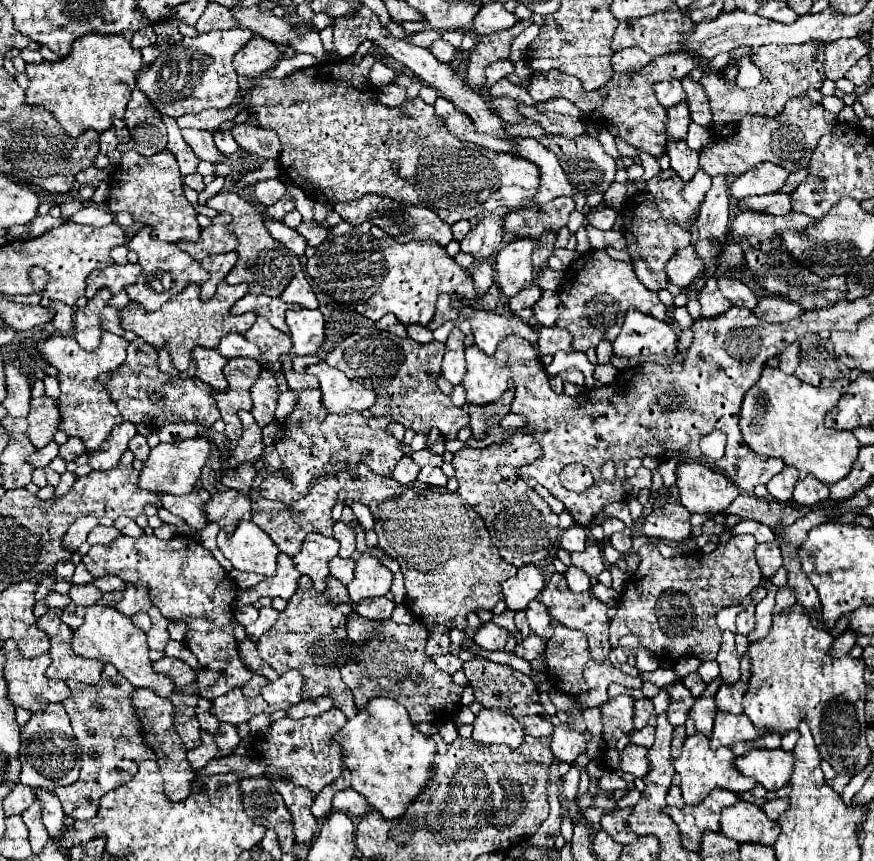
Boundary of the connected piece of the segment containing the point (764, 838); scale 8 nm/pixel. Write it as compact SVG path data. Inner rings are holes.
M738 801L722 811L720 831L738 843L774 845L780 835L780 825L766 817L766 813L748 801Z

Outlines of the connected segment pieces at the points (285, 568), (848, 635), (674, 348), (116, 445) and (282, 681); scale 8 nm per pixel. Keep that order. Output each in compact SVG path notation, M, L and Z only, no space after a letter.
M280 553L278 555L278 573L274 577L266 577L256 587L242 589L238 593L238 601L246 603L246 605L254 605L262 597L282 597L282 599L290 599L292 593L298 587L298 579L300 579L300 573L294 567L292 559L288 555L284 555L284 553Z
M846 629L842 635L838 635L832 645L832 657L842 657L844 653L848 653L852 649L852 645L856 643L856 637L858 637L858 633L854 629Z
M628 309L620 335L614 341L614 355L646 357L650 353L668 357L678 355L678 335L668 323L654 321L654 317L642 315L636 309Z
M124 421L122 425L118 425L116 431L112 431L112 437L108 437L108 441L104 441L104 445L100 445L100 449L96 449L96 453L92 451L90 467L92 469L112 469L120 461L124 451L128 449L130 439L134 435L136 435L134 423Z
M290 669L284 675L280 675L276 681L270 681L262 687L260 695L268 701L270 711L278 709L290 709L292 705L302 701L302 689L304 689L304 677L300 671Z

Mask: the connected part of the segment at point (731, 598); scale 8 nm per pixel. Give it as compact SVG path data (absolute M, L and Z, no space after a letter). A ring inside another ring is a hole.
M732 535L728 545L718 545L716 551L710 555L690 553L690 555L664 559L652 545L640 547L638 551L640 565L636 573L628 577L618 601L616 617L610 621L610 645L616 647L620 637L632 633L638 637L638 643L642 647L646 647L660 661L666 661L666 663L672 663L686 655L700 657L702 661L716 659L716 653L722 641L720 629L716 627L716 619L714 619L716 613L722 607L738 605L762 581L760 567L756 565L756 559L754 559L754 547L756 547L756 539L752 535Z

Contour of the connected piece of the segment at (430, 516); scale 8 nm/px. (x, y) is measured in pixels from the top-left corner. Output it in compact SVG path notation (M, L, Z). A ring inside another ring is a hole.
M358 465L356 469L346 469L344 473L340 473L340 477L336 477L338 479L338 483L340 483L340 493L338 493L338 499L340 501L360 501L360 503L364 503L370 511L372 511L372 515L374 515L374 531L376 531L376 535L378 535L378 545L390 555L390 557L394 557L398 563L400 563L400 567L402 567L402 573L404 573L404 587L406 587L406 609L414 615L414 619L416 621L420 621L426 629L428 629L428 643L426 643L426 653L428 653L428 657L434 657L434 655L444 655L444 653L448 653L448 649L450 649L450 627L448 627L448 623L452 621L454 623L454 627L458 627L458 629L466 629L468 627L468 623L466 623L466 615L470 613L470 611L478 611L478 609L486 609L486 611L492 611L492 607L498 603L498 601L504 601L504 593L502 593L502 581L506 581L508 577L512 577L512 575L516 575L516 567L514 565L510 565L510 563L506 563L502 557L500 557L500 553L498 553L498 549L496 549L496 545L492 545L492 539L490 539L490 533L488 533L488 529L486 529L486 525L484 525L484 521L482 521L482 517L458 495L458 493L450 493L446 487L434 487L434 485L426 485L426 483L422 483L422 481L412 481L410 485L400 485L396 479L392 479L392 477L384 477L384 475L378 475L378 473L374 473L368 465Z

